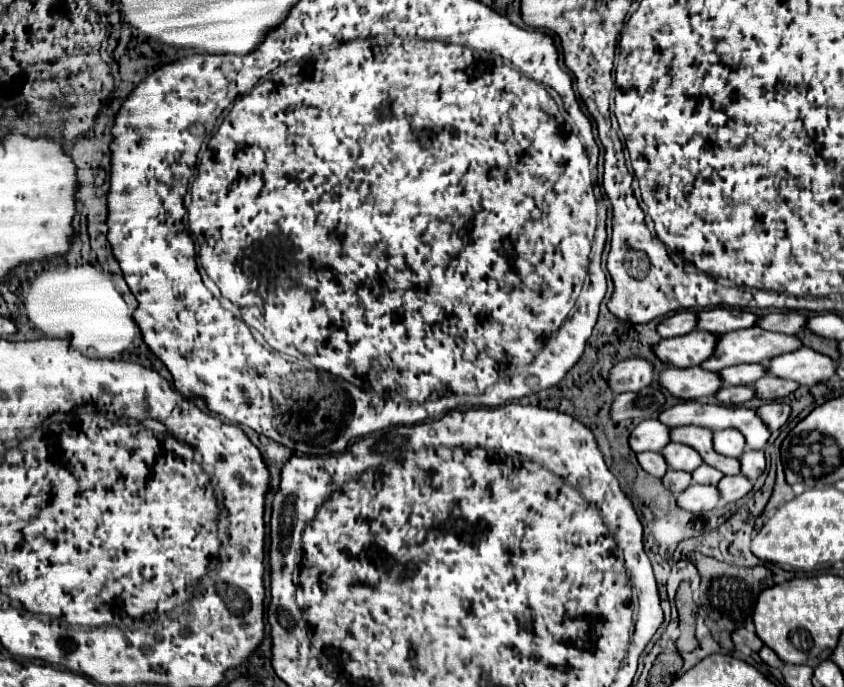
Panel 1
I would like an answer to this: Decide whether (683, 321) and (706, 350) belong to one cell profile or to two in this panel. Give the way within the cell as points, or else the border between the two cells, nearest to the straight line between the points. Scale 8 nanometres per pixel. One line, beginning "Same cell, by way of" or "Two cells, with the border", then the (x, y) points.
Two cells, with the border (662, 339), (675, 338), (676, 336), (684, 336), (684, 334), (688, 334), (688, 332), (693, 332), (696, 328)

